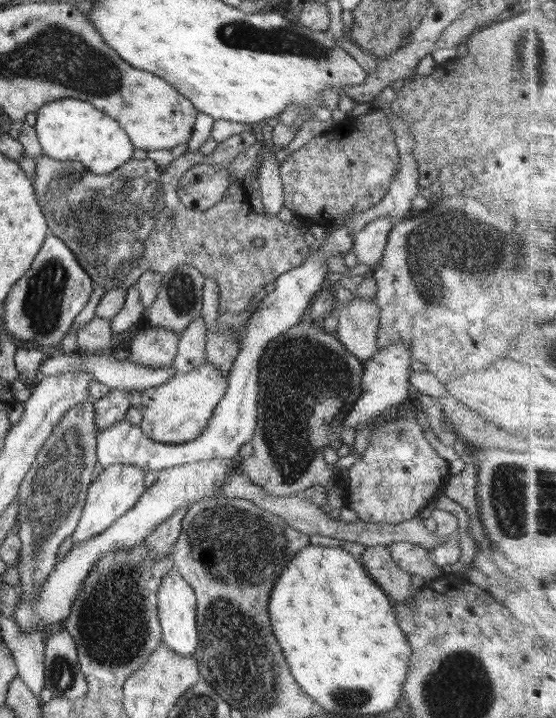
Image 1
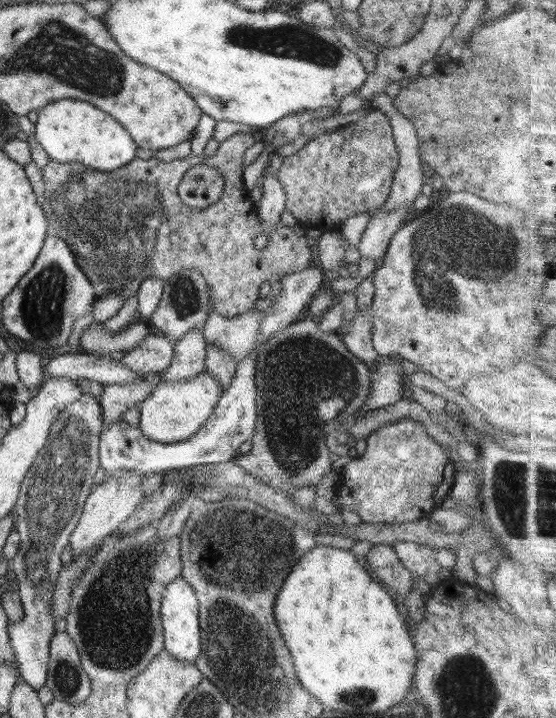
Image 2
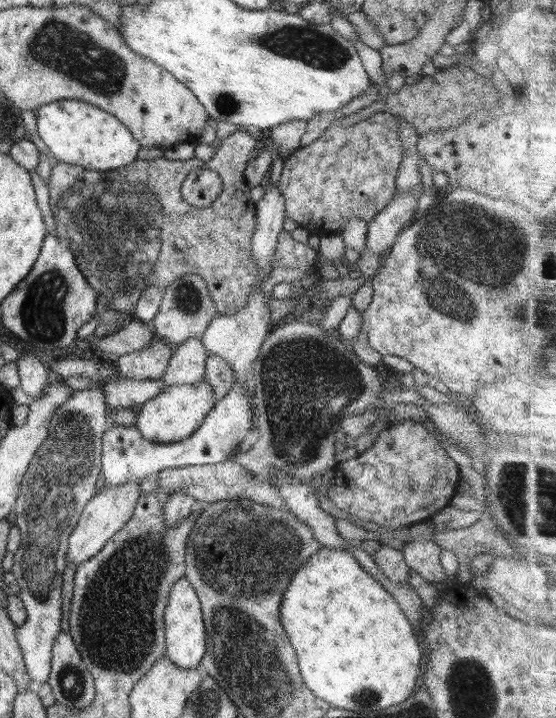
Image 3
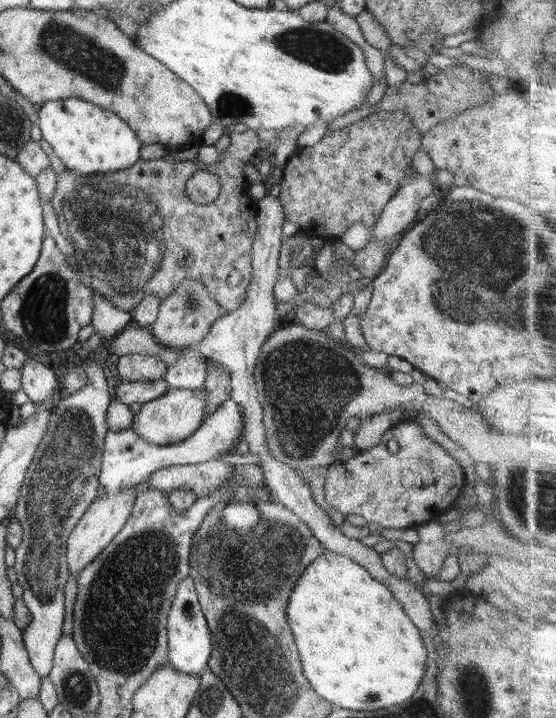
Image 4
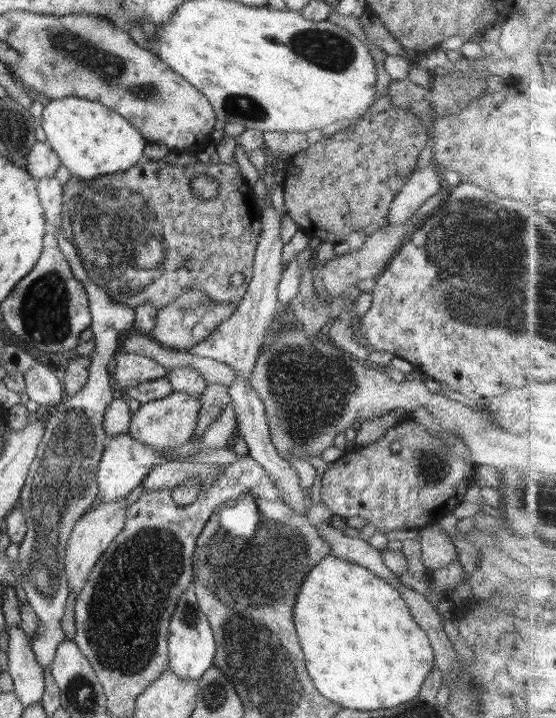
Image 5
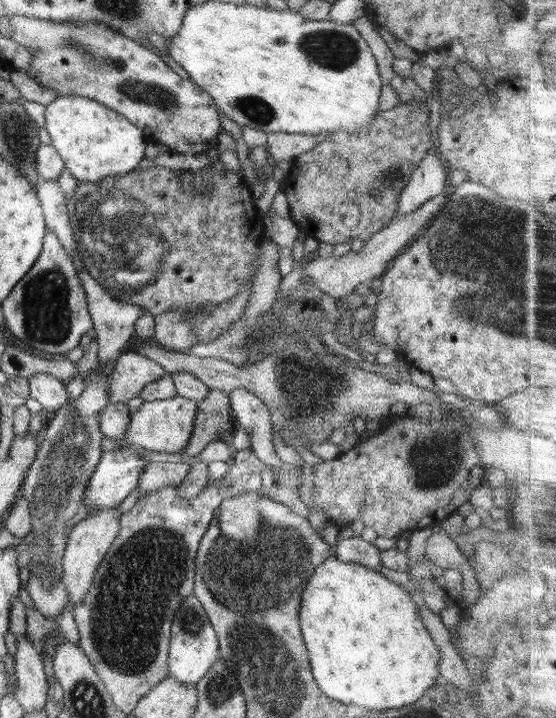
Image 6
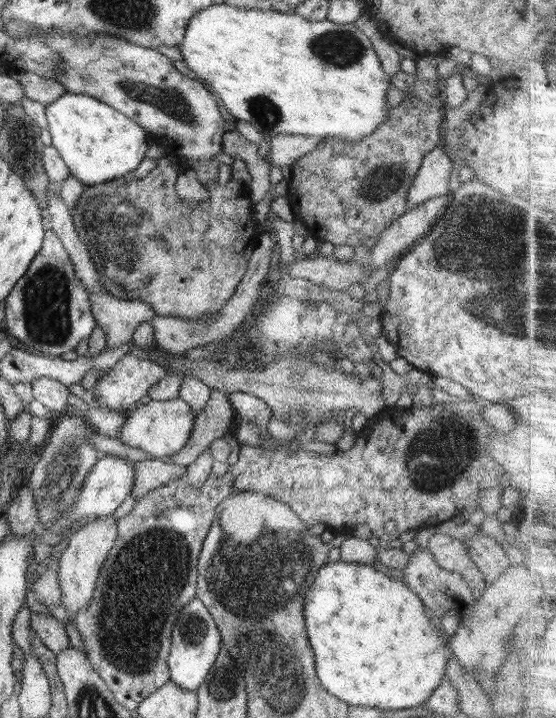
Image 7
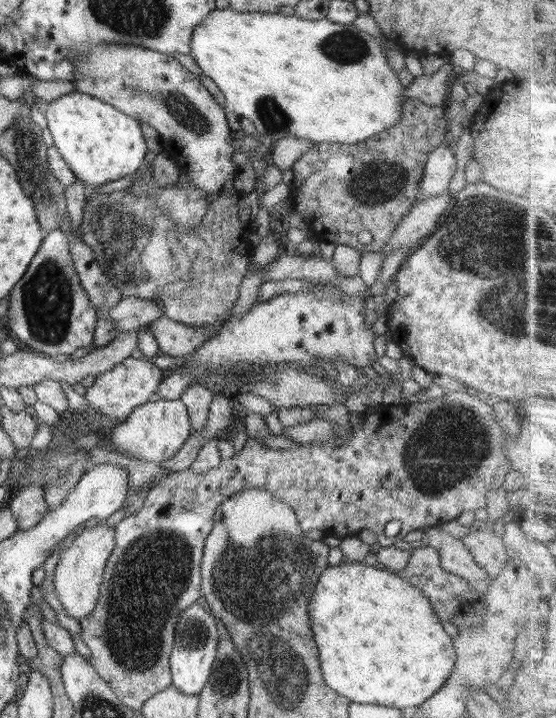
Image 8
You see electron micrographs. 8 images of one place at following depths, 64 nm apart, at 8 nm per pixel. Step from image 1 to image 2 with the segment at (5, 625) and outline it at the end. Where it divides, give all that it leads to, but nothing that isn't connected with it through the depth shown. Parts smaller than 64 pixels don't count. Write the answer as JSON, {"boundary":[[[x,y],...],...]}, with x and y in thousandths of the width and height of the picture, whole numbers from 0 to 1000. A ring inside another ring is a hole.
{"boundary":[[[149,550],[106,574],[85,614],[47,659],[25,703],[25,735],[38,749],[29,776],[16,794],[29,801],[29,825],[45,854],[36,868],[18,868],[14,886],[31,919],[34,942],[61,961],[81,955],[86,944],[90,893],[99,880],[101,859],[92,845],[101,808],[112,794],[108,773],[138,734],[155,692],[169,677],[178,648],[178,607],[191,597],[178,556]],[[58,752],[58,763],[54,763]]]}

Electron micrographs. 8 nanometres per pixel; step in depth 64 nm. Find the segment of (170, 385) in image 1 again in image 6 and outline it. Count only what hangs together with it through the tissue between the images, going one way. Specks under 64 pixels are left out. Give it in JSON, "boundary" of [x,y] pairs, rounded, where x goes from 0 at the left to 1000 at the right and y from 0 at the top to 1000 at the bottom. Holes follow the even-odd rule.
{"boundary":[[[320,549],[304,556],[259,558],[250,570],[232,579],[232,592],[221,613],[239,618],[245,624],[259,624],[259,627],[304,631],[324,630],[338,621],[351,592],[353,572],[353,561]]]}

